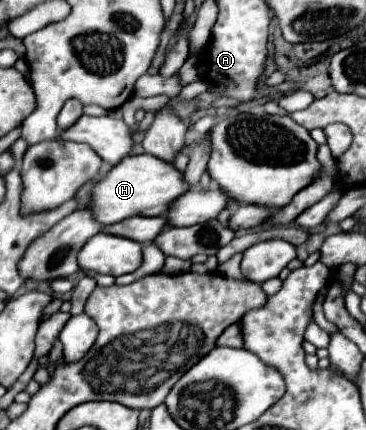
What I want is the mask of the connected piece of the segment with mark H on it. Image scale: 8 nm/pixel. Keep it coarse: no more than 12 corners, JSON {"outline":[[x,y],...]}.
{"outline":[[123,158],[93,188],[103,224],[163,216],[189,190],[161,158]]}

